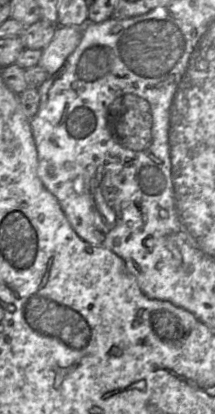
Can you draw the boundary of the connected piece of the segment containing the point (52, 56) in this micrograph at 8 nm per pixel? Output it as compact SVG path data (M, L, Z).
M58 26L51 42L42 50L38 66L49 76L54 75L64 65L81 41L83 27Z

